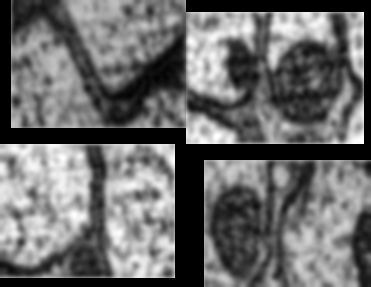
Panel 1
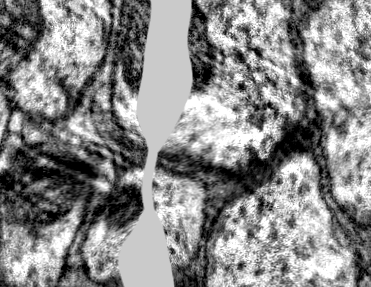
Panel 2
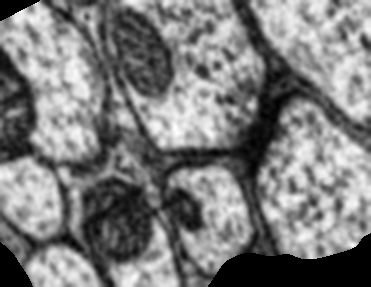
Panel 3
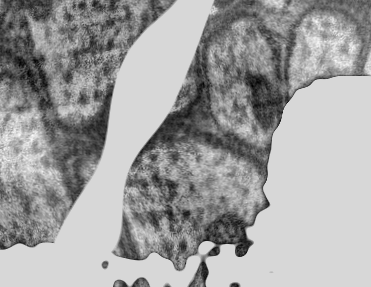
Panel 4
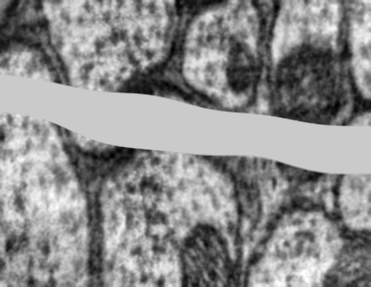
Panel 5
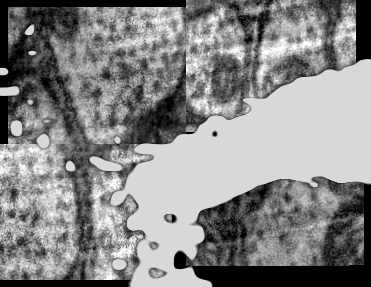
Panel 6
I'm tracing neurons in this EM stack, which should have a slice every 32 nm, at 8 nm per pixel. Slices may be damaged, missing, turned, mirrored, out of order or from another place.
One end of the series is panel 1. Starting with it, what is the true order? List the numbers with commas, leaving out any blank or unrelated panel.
1, 3, 2, 5, 4, 6

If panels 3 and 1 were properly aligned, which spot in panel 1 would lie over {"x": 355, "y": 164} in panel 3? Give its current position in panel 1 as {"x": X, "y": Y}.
{"x": 85, "y": 8}

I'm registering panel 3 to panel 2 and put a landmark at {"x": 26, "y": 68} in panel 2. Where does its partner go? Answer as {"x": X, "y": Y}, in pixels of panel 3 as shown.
{"x": 35, "y": 128}

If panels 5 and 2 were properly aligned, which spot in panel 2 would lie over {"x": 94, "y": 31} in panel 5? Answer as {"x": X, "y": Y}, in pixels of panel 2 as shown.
{"x": 295, "y": 235}

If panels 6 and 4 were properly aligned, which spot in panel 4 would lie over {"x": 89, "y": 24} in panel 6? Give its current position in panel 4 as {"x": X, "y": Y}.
{"x": 64, "y": 6}

